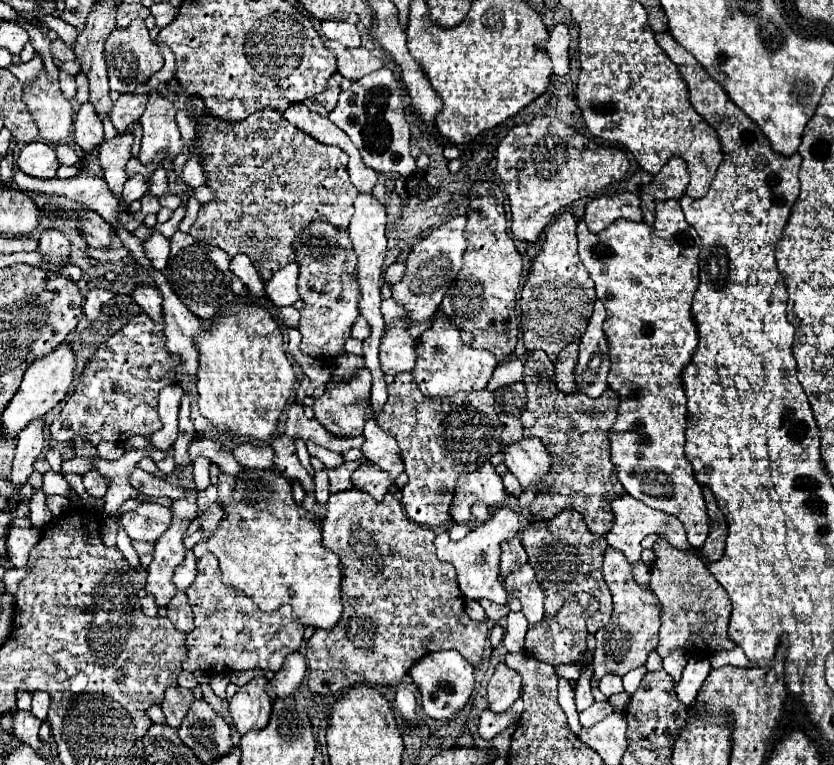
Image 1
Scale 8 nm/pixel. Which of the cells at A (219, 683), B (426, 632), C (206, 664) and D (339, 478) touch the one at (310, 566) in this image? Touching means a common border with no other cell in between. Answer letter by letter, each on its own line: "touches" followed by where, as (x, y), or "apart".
A: apart
B: touches (340, 581)
C: touches (249, 596)
D: apart

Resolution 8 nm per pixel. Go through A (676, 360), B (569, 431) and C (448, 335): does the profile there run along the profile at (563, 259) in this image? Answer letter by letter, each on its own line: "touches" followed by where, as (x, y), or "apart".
A: touches (581, 260)
B: touches (543, 351)
C: apart

